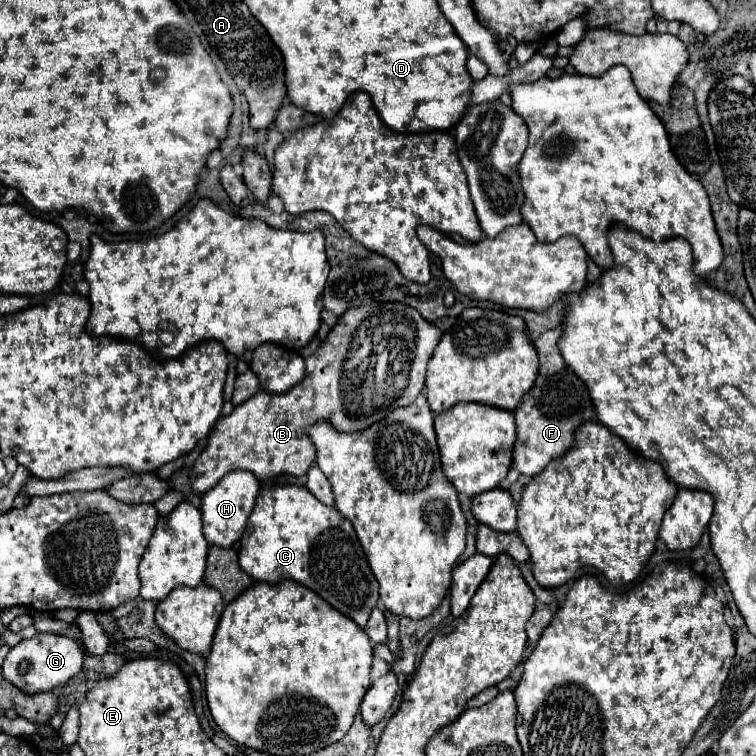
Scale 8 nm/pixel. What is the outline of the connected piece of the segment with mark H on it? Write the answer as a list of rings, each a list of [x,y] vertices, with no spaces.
[[[233,470],[233,474],[225,474],[209,494],[203,494],[203,504],[201,504],[201,518],[203,518],[203,534],[209,544],[229,548],[233,542],[237,542],[245,530],[247,516],[253,510],[257,492],[259,492],[259,480],[245,472],[245,470]]]

